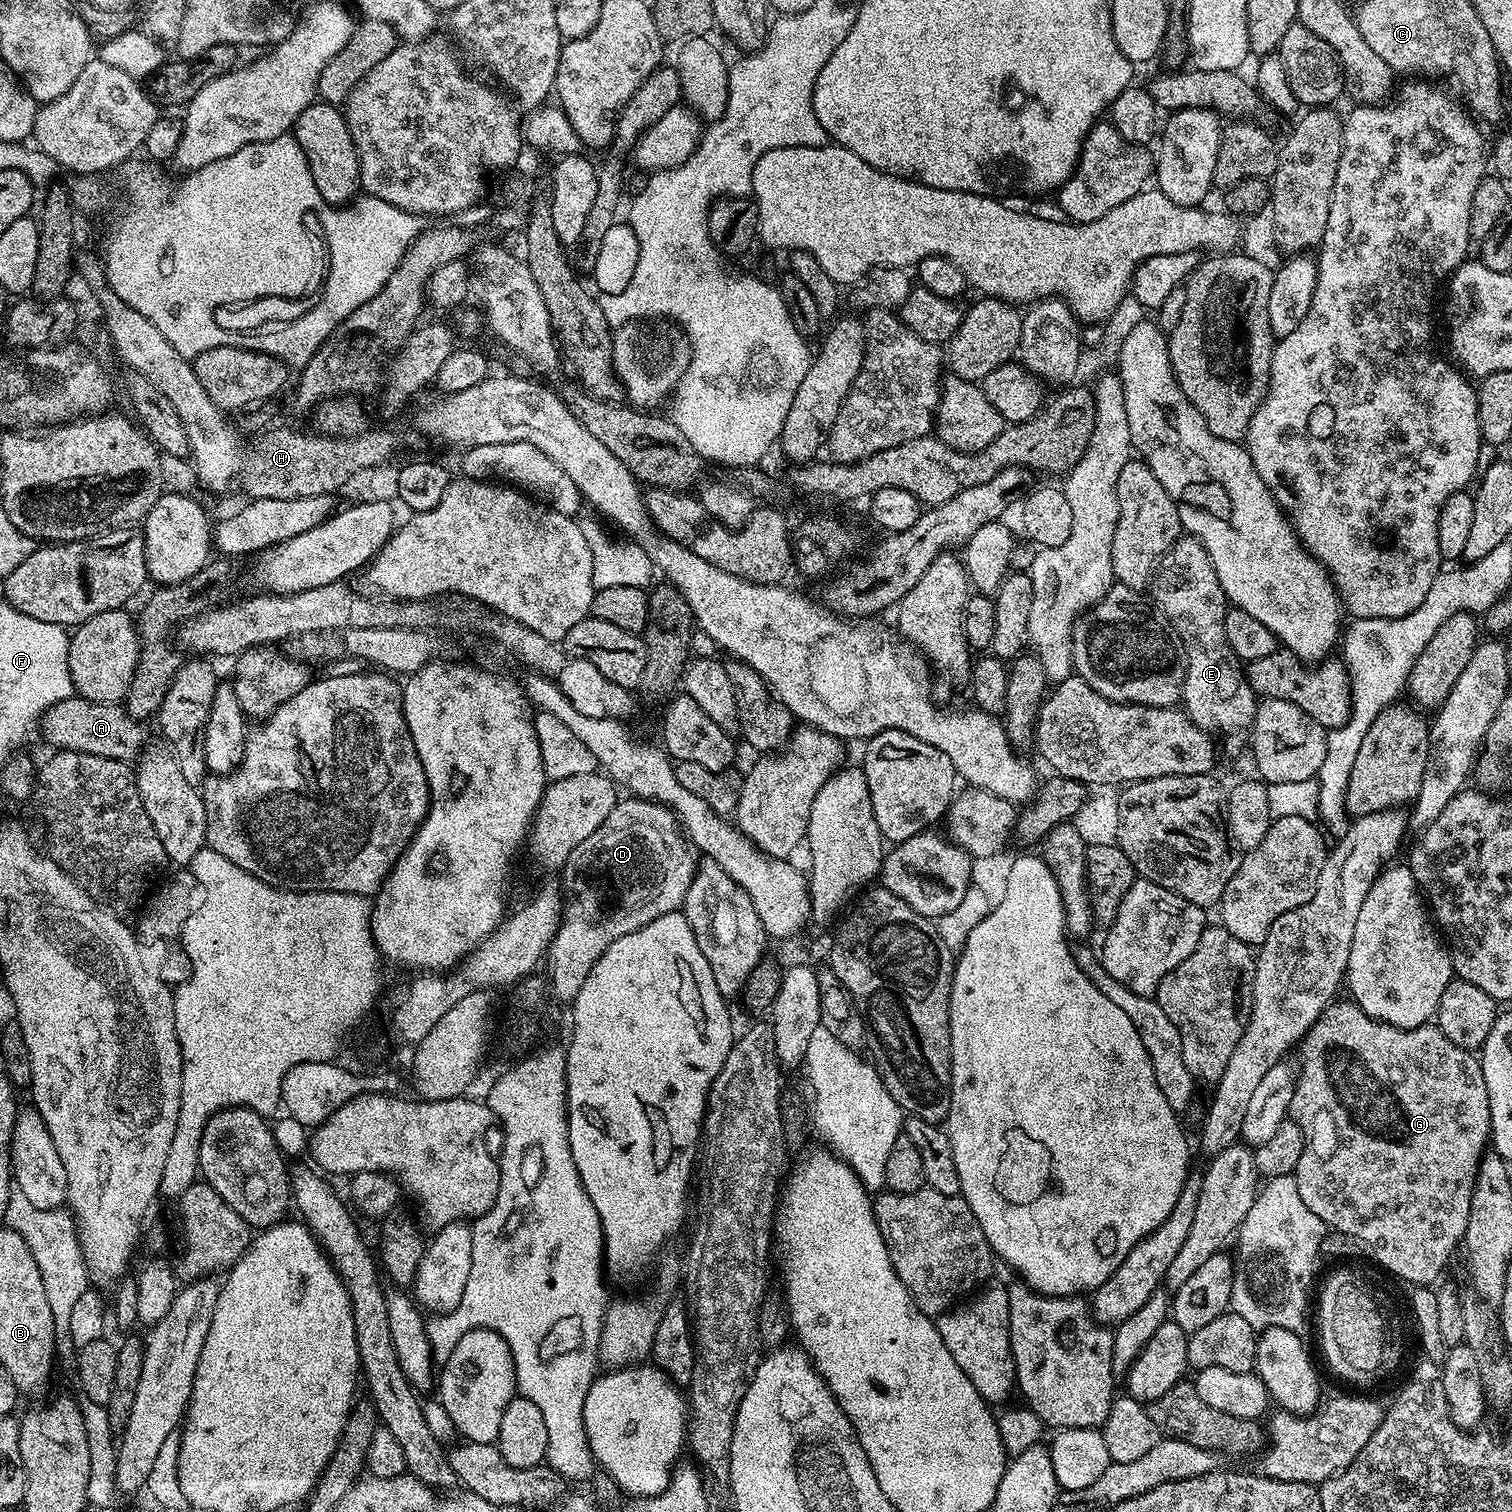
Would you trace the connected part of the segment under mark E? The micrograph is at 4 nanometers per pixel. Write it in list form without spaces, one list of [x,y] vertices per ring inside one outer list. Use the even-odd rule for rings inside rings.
[[[1181,535],[1156,563],[1150,581],[1150,596],[1164,619],[1172,625],[1184,653],[1182,710],[1194,726],[1224,739],[1224,748],[1236,756],[1245,751],[1256,717],[1258,697],[1248,685],[1241,660],[1226,642],[1224,591],[1214,574],[1210,554],[1194,536]]]

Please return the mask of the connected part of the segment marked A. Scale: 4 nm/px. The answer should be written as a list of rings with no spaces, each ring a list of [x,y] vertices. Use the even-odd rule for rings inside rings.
[[[73,694],[70,699],[53,704],[47,712],[43,713],[43,720],[44,736],[56,750],[98,754],[102,758],[132,762],[139,757],[146,744],[145,725],[135,720],[127,707],[120,704],[90,702]]]

